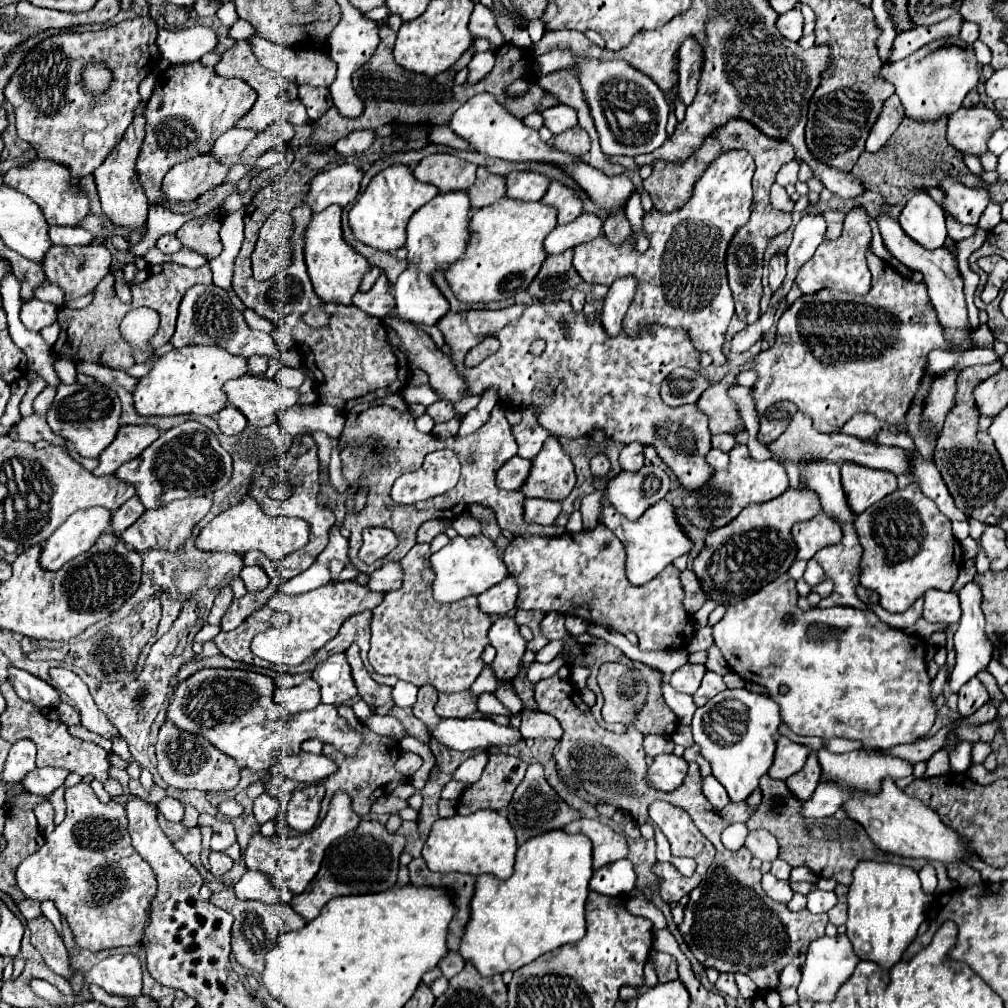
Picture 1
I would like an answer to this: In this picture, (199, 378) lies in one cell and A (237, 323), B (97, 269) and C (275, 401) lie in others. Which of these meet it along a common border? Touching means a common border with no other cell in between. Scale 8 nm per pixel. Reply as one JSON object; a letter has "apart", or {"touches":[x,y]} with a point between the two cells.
{"A":{"touches":[213,345]},"B":"apart","C":{"touches":[227,381]}}

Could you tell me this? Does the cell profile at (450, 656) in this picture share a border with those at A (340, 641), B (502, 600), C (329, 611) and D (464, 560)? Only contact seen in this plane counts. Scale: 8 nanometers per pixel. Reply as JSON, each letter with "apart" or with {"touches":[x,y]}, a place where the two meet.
{"A":{"touches":[369,651]},"B":{"touches":[479,608]},"C":{"touches":[379,604]},"D":{"touches":[432,588]}}

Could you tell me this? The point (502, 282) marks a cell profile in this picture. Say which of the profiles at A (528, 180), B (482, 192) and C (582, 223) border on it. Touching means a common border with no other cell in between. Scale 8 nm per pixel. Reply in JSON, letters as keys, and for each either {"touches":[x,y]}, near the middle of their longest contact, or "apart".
{"A":{"touches":[521,200]},"B":{"touches":[488,205]},"C":{"touches":[545,238]}}

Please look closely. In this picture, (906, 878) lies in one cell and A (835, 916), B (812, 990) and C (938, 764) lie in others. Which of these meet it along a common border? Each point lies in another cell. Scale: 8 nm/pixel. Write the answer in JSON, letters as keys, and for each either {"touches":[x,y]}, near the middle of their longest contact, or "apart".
{"A":{"touches":[847,911]},"B":{"touches":[853,946]},"C":"apart"}

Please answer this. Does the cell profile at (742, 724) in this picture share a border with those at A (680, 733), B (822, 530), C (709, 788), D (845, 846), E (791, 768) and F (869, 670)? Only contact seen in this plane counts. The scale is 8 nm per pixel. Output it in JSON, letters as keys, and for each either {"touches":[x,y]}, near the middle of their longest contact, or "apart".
{"A":{"touches":[692,734]},"B":"apart","C":{"touches":[723,787]},"D":{"touches":[759,780]},"E":{"touches":[773,754]},"F":{"touches":[777,705]}}

